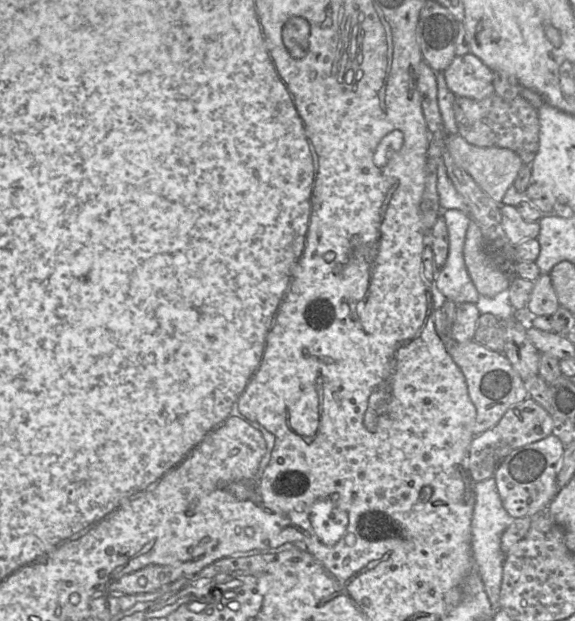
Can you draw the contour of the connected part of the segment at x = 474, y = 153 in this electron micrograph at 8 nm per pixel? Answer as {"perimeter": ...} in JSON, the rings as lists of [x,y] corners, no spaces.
{"perimeter":[[[459,133],[446,135],[445,146],[456,163],[467,171],[475,183],[498,204],[501,204],[506,191],[513,185],[520,169],[524,165],[521,158],[510,149],[478,147],[469,144]]]}

